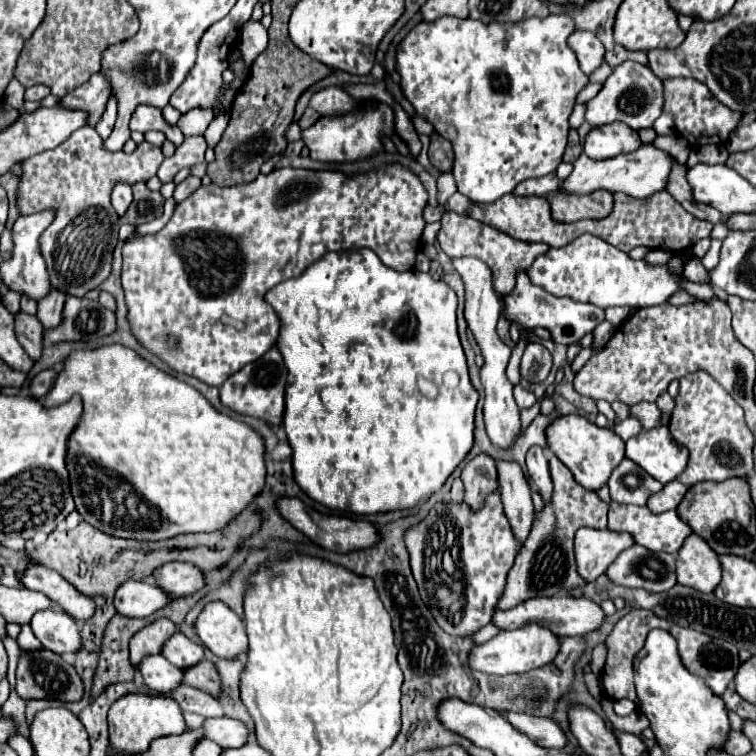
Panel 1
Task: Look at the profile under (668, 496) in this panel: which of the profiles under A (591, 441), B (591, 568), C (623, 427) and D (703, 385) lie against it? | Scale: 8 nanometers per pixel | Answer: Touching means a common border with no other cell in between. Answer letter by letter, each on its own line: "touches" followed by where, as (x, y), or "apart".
A: apart
B: apart
C: apart
D: touches (681, 483)

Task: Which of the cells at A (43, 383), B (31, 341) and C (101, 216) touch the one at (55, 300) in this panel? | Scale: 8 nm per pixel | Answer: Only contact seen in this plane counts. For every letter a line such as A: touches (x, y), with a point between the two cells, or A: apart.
A: apart
B: touches (40, 322)
C: touches (60, 291)

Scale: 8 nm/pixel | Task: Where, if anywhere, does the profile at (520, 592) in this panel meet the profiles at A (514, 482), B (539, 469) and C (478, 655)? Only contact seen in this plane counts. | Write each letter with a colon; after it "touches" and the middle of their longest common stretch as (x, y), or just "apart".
A: touches (530, 529)
B: touches (552, 484)
C: apart

